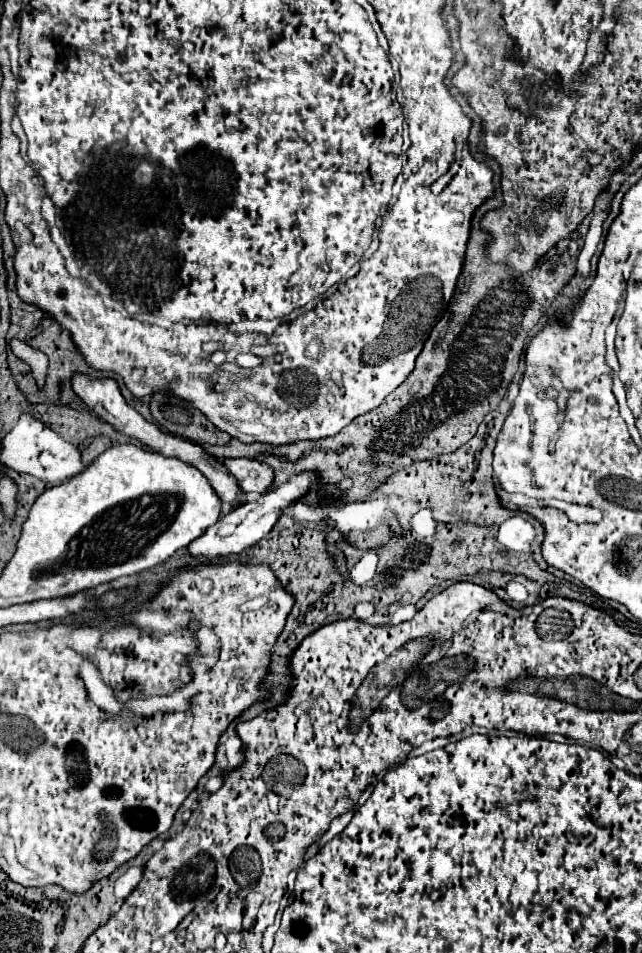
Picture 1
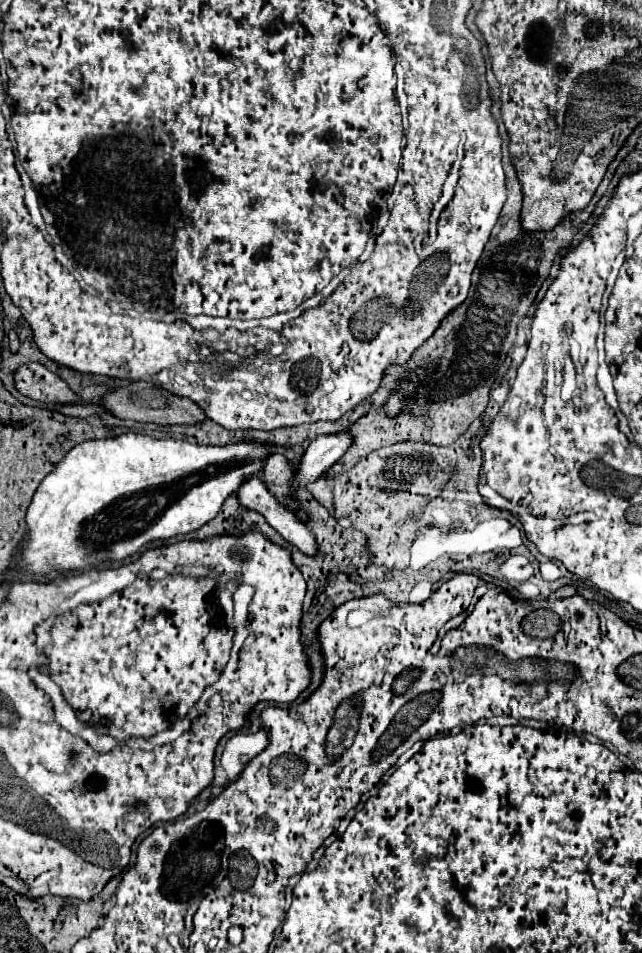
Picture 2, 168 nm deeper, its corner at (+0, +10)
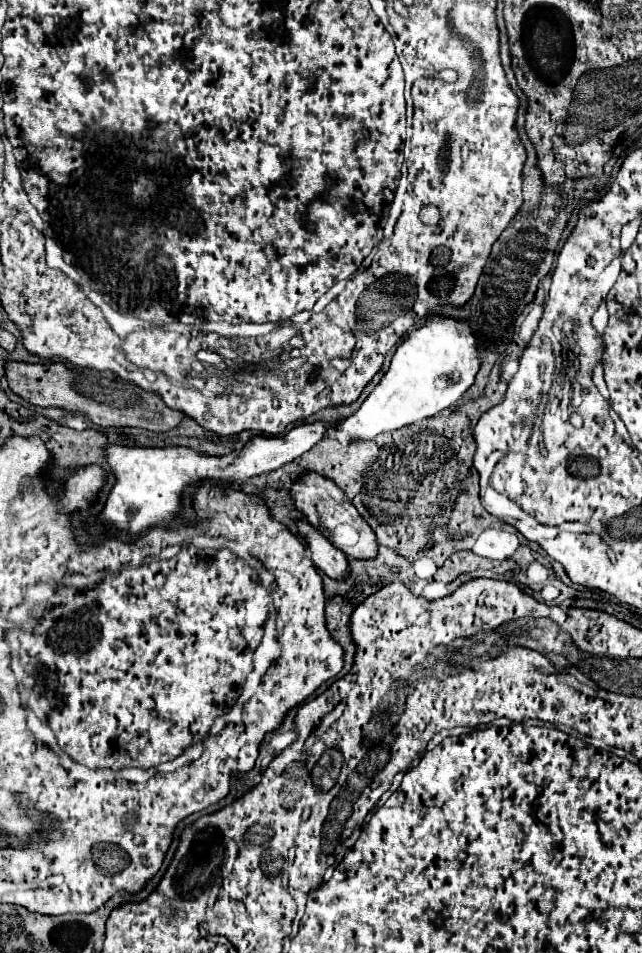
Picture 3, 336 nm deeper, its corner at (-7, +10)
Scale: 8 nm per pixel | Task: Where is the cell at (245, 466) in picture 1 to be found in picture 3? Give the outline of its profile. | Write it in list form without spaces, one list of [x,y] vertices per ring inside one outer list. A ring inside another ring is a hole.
[[[303,473],[291,485],[291,497],[295,501],[297,511],[313,525],[319,527],[323,533],[329,533],[329,541],[341,549],[347,557],[353,559],[371,559],[377,555],[377,541],[375,533],[367,525],[367,521],[357,513],[357,509],[349,503],[345,493],[327,477],[319,473]]]

